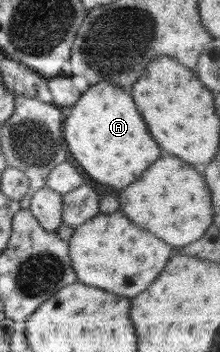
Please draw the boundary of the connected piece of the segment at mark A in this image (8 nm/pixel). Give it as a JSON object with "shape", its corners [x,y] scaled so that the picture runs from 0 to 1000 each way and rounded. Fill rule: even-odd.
{"shape":[[[491,230],[414,241],[318,310],[314,332],[291,338],[286,392],[350,469],[386,483],[400,517],[495,526],[541,545],[723,452],[732,423],[686,395],[595,270],[536,241]]]}

